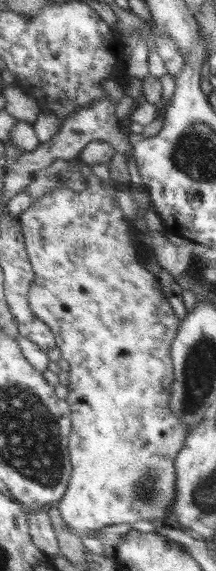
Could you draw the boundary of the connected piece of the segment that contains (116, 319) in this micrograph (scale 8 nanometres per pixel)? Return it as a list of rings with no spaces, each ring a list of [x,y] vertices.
[[[91,174],[86,176],[86,179],[87,188],[83,191],[71,192],[61,187],[55,188],[50,193],[42,195],[40,199],[34,200],[28,209],[19,214],[22,240],[34,271],[34,280],[28,293],[28,304],[32,312],[50,327],[55,336],[56,346],[60,349],[62,364],[69,372],[70,385],[67,387],[69,391],[65,401],[69,404],[71,412],[72,432],[68,440],[68,457],[72,465],[72,473],[66,493],[59,500],[56,508],[60,511],[64,523],[70,527],[70,531],[81,539],[85,536],[96,537],[101,529],[121,523],[133,525],[138,521],[147,521],[157,526],[171,525],[177,484],[175,459],[184,447],[190,432],[190,428],[182,424],[181,419],[169,409],[171,382],[174,378],[169,352],[181,321],[176,318],[163,294],[158,277],[145,268],[146,250],[143,247],[148,245],[143,241],[142,232],[131,226],[130,221],[124,217],[117,199],[104,191],[101,180],[97,176]]]

